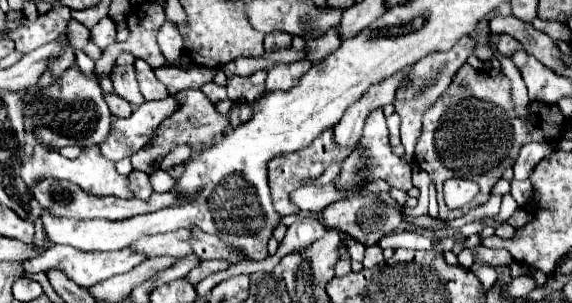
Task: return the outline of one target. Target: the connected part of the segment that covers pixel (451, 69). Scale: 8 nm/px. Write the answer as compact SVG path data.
M462 37L462 41L458 41L450 51L444 53L430 53L424 59L416 61L408 73L408 77L402 81L402 85L396 91L396 113L402 119L402 145L404 145L404 159L409 165L415 163L415 145L420 137L420 129L422 129L422 116L424 111L434 105L436 99L440 99L446 91L446 87L452 83L456 71L466 63L466 59L472 55L474 51L474 39L472 37Z

